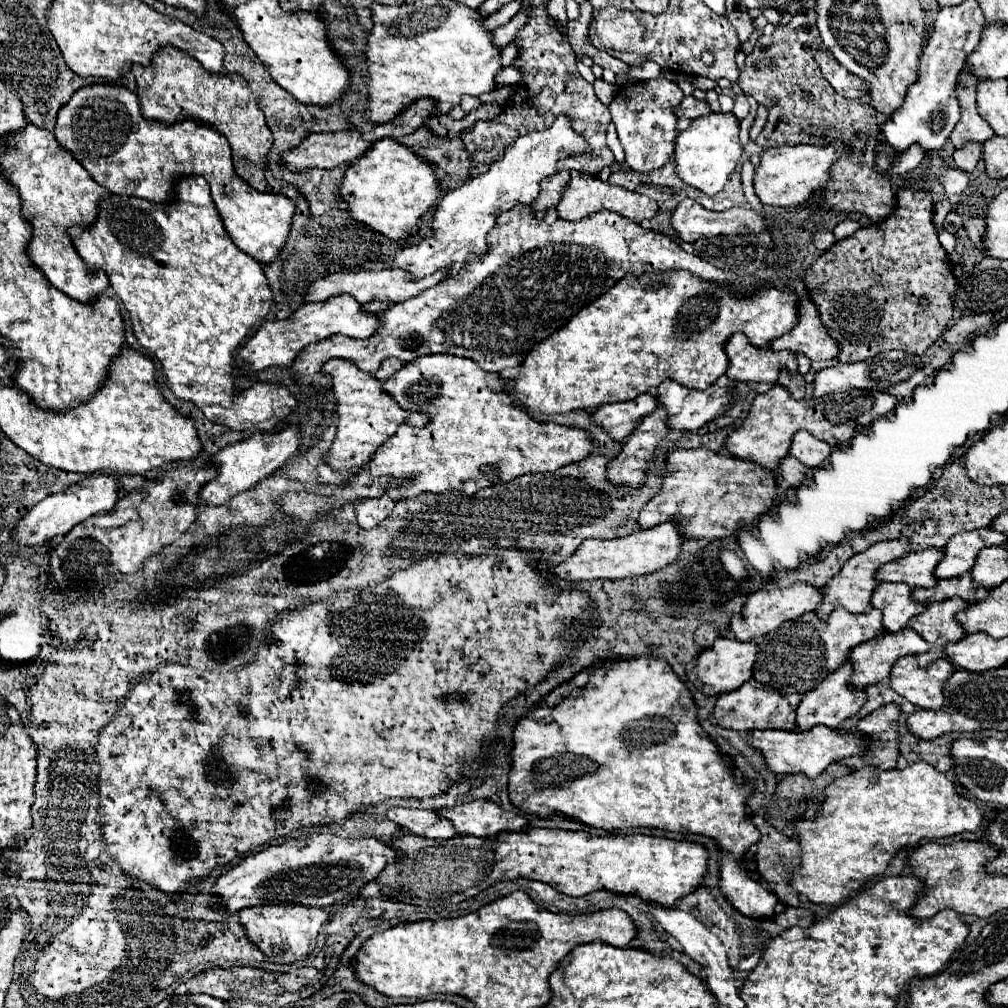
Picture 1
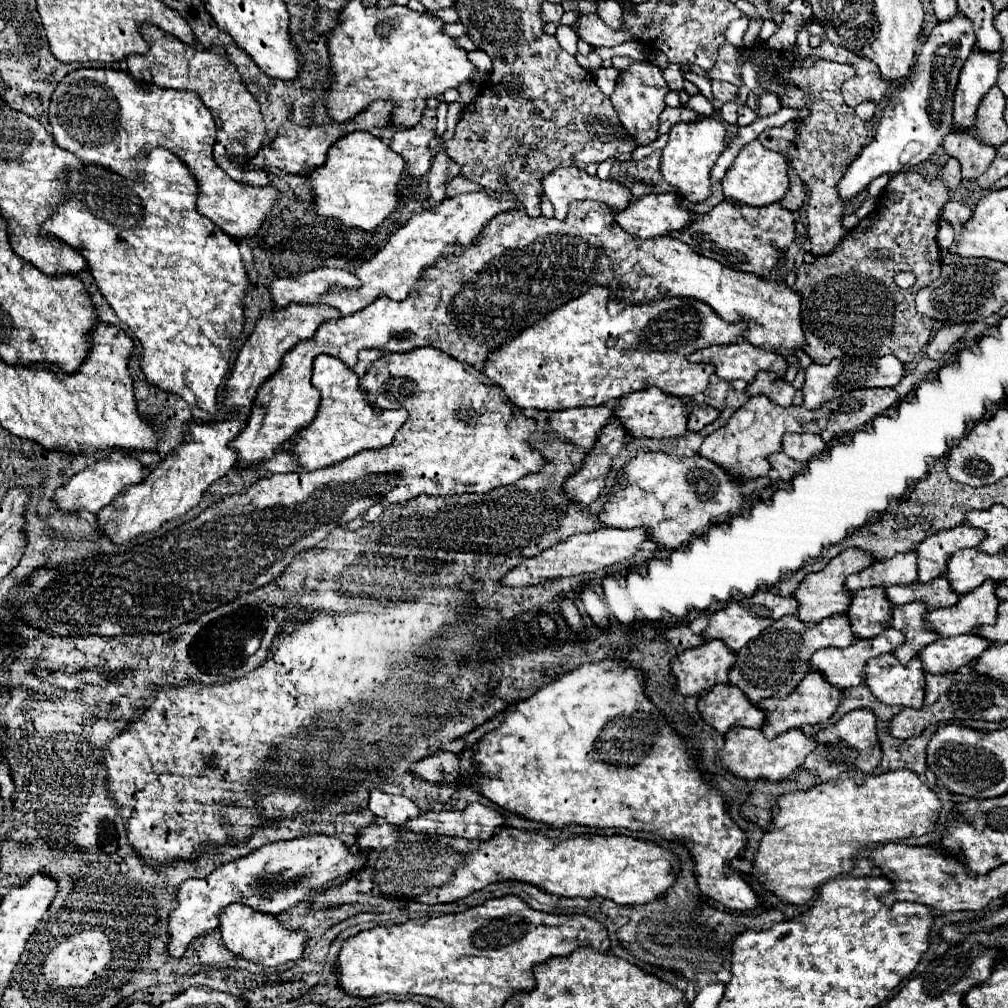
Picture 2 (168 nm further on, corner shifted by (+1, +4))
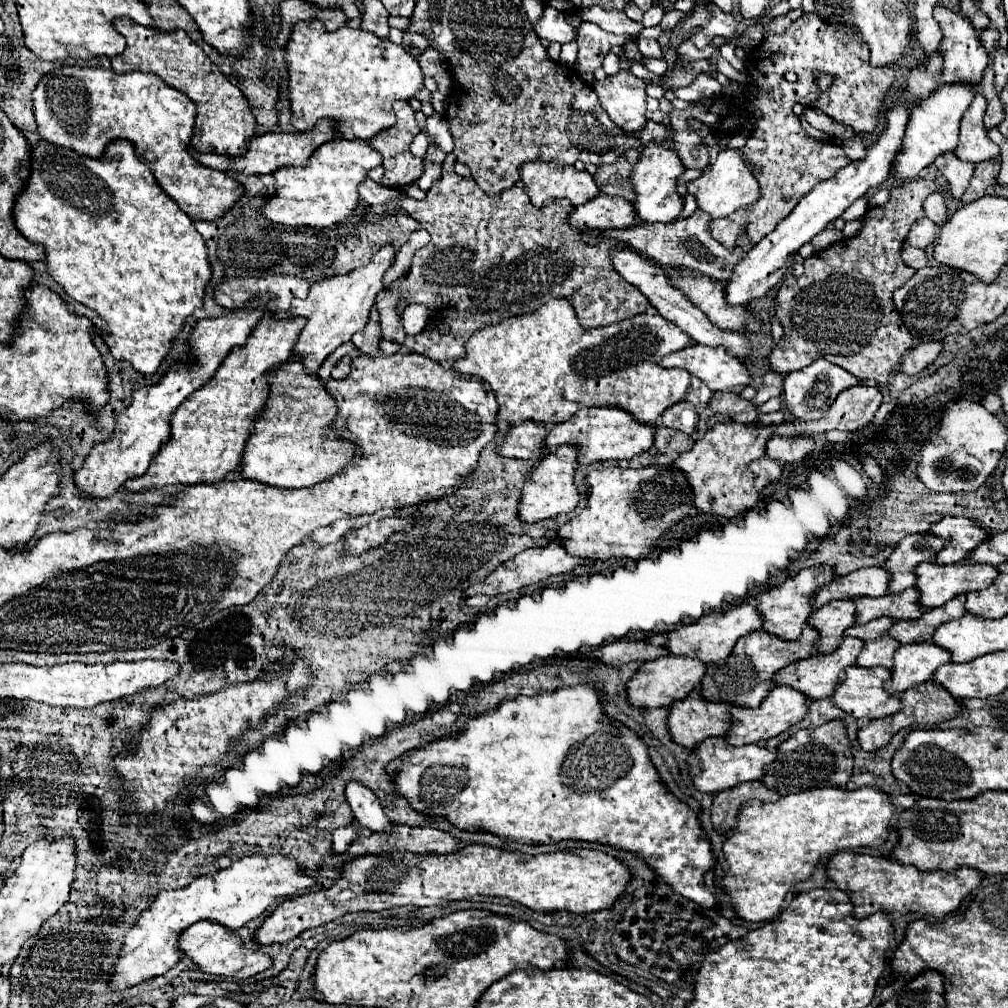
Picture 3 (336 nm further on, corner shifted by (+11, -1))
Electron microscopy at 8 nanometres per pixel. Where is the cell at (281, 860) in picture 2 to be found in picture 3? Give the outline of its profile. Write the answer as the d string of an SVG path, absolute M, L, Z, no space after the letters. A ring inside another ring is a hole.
M252 855L234 861L228 869L194 879L188 887L176 891L160 891L152 905L142 911L132 929L122 939L122 949L116 953L114 973L110 977L112 991L134 987L146 979L160 977L172 969L178 957L178 933L198 921L214 921L226 929L240 929L250 919L260 917L264 911L276 907L280 901L308 891L314 879L300 873L298 863L290 857Z

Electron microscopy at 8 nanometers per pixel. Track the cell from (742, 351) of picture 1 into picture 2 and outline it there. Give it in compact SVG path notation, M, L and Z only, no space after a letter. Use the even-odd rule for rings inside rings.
M736 342L736 344L722 344L722 346L708 346L704 350L698 350L690 356L694 362L708 360L714 364L716 374L722 380L736 380L742 378L746 382L754 380L760 370L772 370L780 378L784 378L788 370L788 362L782 354L758 348L754 344Z

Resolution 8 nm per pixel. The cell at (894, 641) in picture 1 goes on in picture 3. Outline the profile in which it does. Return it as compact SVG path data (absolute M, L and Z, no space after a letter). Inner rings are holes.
M846 639L846 643L842 643L838 649L834 649L832 653L826 653L822 657L818 655L812 655L808 659L802 659L802 661L794 661L790 663L788 667L780 669L778 673L774 673L772 677L772 683L774 685L788 685L800 693L804 693L808 699L812 701L820 701L820 699L826 699L830 697L830 693L834 691L834 685L842 679L842 673L848 665L854 665L856 663L856 657L862 649L862 641L858 639Z

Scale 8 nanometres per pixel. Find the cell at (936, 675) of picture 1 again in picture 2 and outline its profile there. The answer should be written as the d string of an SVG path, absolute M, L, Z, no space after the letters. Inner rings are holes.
M894 654L878 656L866 664L870 692L888 706L920 708L926 696L926 672L918 658L900 664Z

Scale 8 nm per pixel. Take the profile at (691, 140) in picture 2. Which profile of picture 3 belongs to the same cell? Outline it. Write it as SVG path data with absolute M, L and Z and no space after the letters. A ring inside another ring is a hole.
M648 143L640 157L638 163L630 171L630 183L636 193L634 197L634 211L642 223L670 223L680 217L682 213L682 199L676 193L676 177L684 173L684 165L680 165L678 157L670 153L670 149L662 147L660 143Z

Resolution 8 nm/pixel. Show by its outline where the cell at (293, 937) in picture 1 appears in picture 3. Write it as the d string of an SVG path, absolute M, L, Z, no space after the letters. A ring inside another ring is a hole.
M208 921L194 923L188 929L180 933L178 939L178 951L188 957L200 971L210 975L224 975L234 979L248 979L268 967L272 967L272 959L264 955L262 951L250 951L242 947L240 939L234 935L234 931L222 929L222 925L210 925Z

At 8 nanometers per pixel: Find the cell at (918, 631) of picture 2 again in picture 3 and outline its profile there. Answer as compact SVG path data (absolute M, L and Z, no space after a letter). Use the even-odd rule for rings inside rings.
M880 617L866 625L852 625L846 629L846 637L856 637L864 641L860 655L856 657L856 665L860 667L880 665L880 667L892 669L892 655L900 647L898 641L884 635L884 631L890 629L892 623L894 621L890 621L890 617L888 619Z

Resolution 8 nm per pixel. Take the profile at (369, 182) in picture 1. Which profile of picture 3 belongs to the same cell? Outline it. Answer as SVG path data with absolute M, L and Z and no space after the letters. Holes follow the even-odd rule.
M332 139L312 153L306 167L280 167L272 173L274 193L264 201L262 215L268 221L292 227L332 227L344 223L352 217L356 207L356 187L366 179L366 173L380 163L380 153L376 153L366 141Z

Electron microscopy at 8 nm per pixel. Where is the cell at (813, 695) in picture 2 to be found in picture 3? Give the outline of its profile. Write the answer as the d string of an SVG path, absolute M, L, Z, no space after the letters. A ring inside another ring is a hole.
M778 685L774 687L766 699L760 703L758 709L746 709L746 707L730 707L730 717L732 717L732 729L728 731L728 735L724 737L726 743L730 745L748 745L748 743L758 743L758 741L766 741L770 737L776 737L780 733L784 733L786 729L790 729L794 723L798 723L800 719L804 719L808 711L808 699L798 693L796 689Z

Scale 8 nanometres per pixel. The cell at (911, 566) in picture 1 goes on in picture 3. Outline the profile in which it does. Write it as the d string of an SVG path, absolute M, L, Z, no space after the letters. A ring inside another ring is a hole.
M862 567L848 575L836 577L812 595L812 607L822 607L836 599L852 599L858 595L880 597L888 589L890 575L882 567Z

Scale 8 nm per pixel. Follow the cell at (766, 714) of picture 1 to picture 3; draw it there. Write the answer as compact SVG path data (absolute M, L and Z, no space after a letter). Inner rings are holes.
M698 691L670 705L668 733L670 739L686 749L694 749L708 737L722 737L730 731L730 705L702 701Z

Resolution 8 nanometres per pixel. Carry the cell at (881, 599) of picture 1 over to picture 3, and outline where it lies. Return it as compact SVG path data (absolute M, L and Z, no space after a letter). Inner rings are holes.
M844 599L826 603L808 617L808 625L818 631L814 653L822 655L834 651L840 645L844 631L854 625L854 601Z

